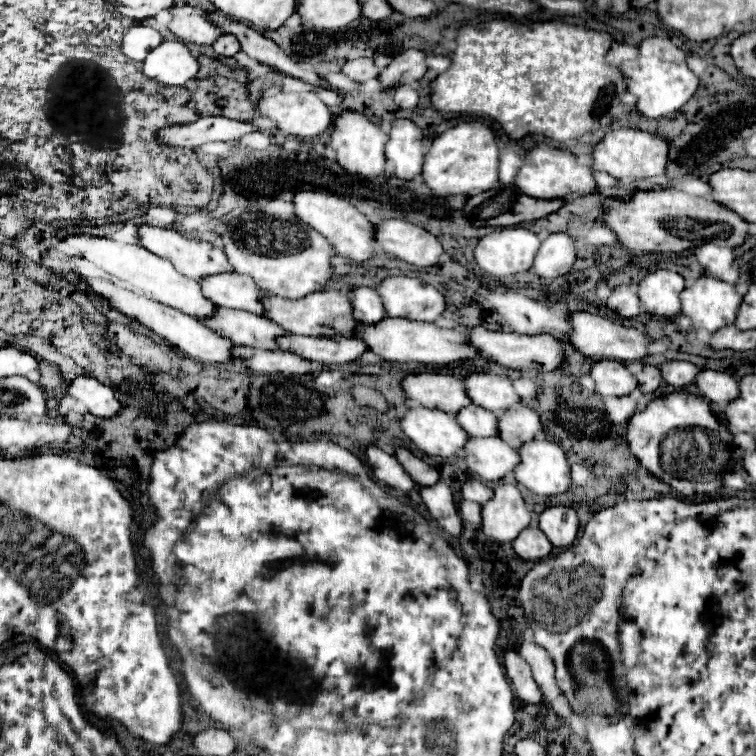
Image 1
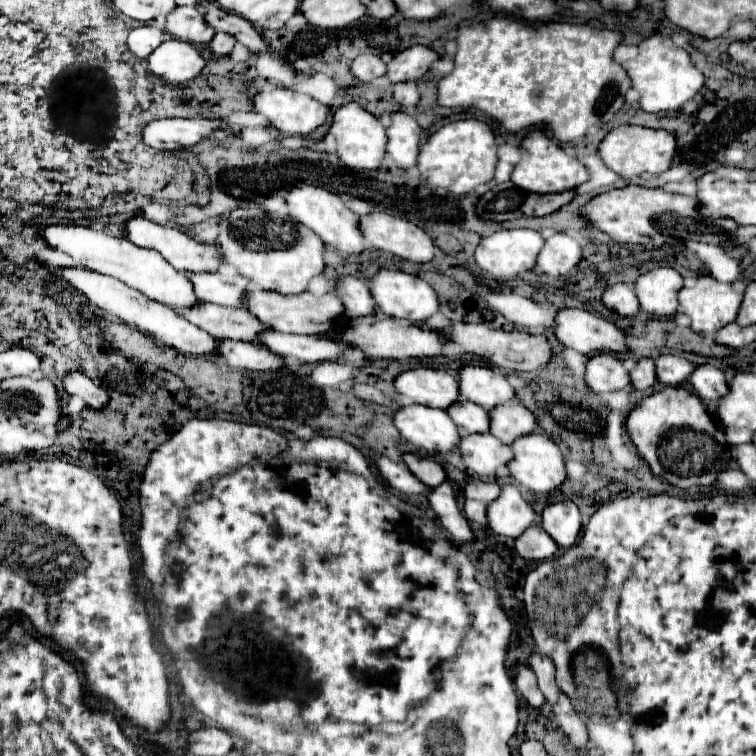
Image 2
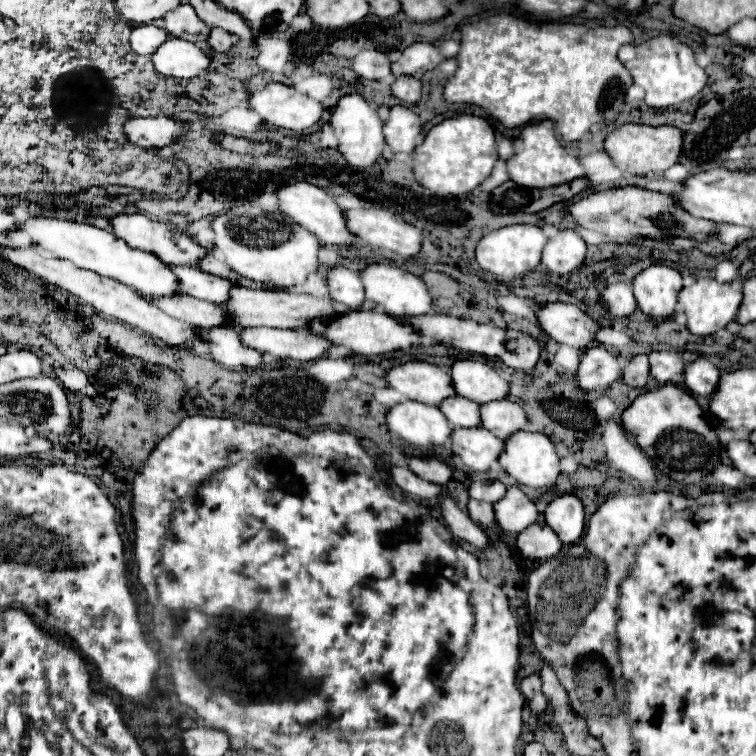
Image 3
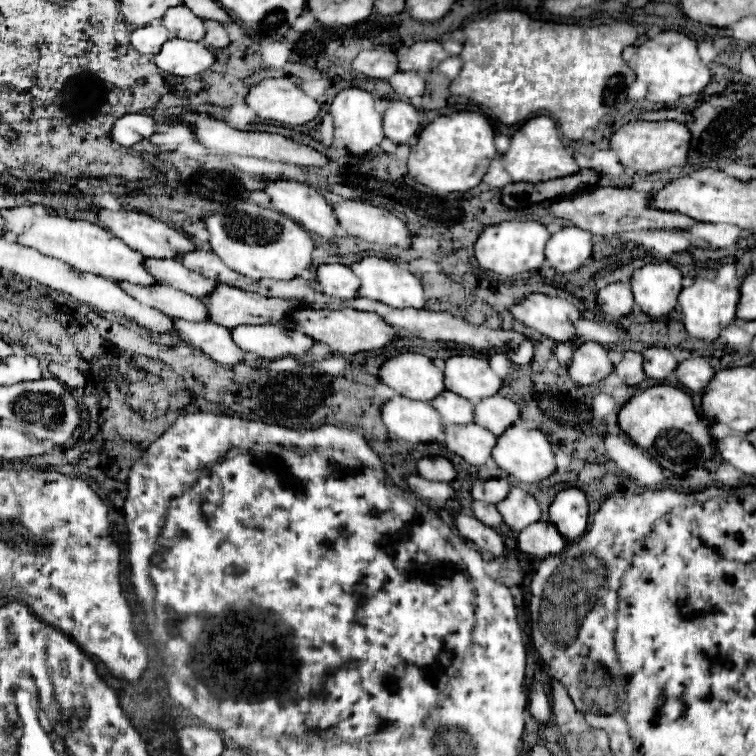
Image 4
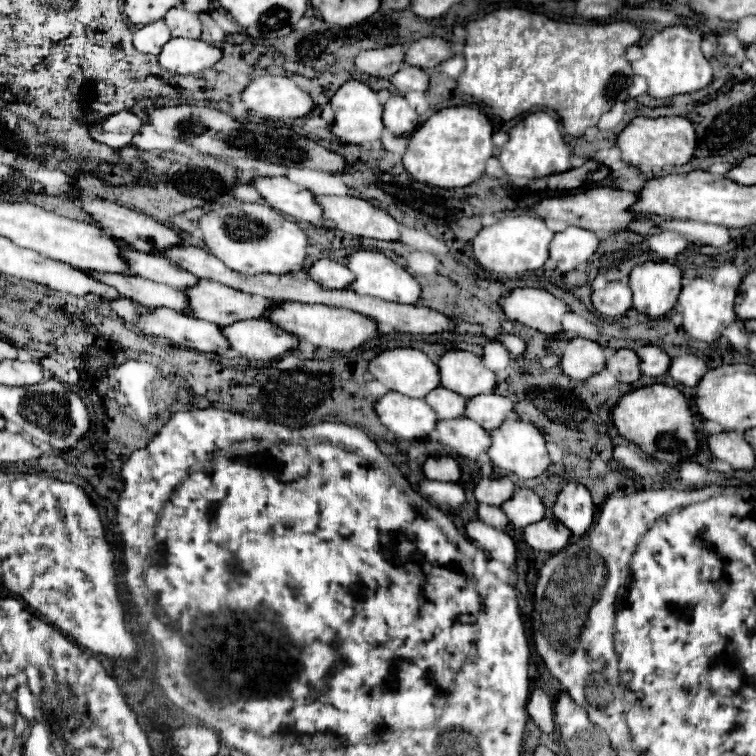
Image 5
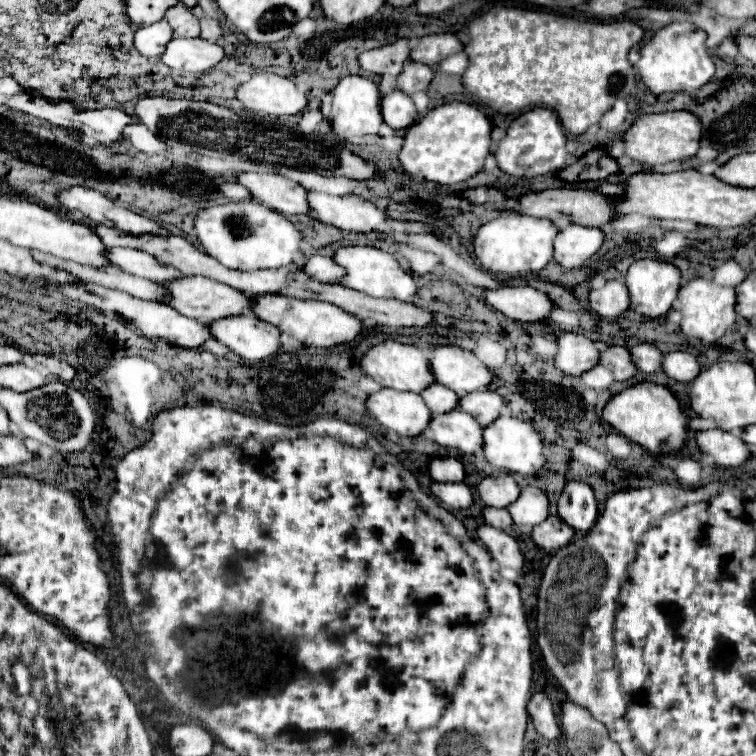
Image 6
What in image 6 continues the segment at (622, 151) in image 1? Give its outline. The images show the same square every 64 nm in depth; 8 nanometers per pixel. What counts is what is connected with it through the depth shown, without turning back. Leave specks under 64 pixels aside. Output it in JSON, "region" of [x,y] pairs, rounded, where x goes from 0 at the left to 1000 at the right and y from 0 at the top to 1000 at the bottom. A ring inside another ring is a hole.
{"region":[[[910,146],[873,148],[873,151],[849,151],[825,177],[828,204],[849,217],[878,217],[889,212],[913,209],[923,201],[929,183],[926,156]]]}

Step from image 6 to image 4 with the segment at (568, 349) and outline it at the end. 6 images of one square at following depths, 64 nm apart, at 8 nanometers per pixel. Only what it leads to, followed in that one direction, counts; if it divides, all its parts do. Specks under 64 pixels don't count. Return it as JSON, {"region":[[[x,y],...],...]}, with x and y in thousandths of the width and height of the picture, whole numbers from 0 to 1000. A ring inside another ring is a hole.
{"region":[[[765,452],[757,466],[757,481],[751,487],[751,497],[770,508],[770,511],[786,511],[804,495],[810,495],[812,481],[804,474],[804,466],[799,458],[788,452]]]}

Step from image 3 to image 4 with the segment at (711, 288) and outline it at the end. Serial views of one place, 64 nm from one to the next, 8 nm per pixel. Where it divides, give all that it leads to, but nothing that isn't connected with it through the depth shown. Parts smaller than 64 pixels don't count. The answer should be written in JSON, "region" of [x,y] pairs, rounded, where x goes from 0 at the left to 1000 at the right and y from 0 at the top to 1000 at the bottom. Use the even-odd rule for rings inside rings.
{"region":[[[921,368],[915,378],[905,381],[897,392],[897,405],[902,407],[902,429],[907,439],[918,447],[926,450],[947,450],[952,439],[974,423],[974,402],[976,402],[976,381],[963,381],[963,378],[950,378],[942,370],[926,370]]]}

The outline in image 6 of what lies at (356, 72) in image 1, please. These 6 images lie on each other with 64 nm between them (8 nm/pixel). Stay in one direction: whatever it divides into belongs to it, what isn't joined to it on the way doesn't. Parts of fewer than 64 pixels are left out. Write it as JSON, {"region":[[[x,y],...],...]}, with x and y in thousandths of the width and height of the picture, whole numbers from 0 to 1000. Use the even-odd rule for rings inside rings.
{"region":[[[529,50],[521,58],[484,66],[476,71],[474,82],[481,93],[495,98],[519,98],[526,101],[534,90],[534,82],[542,79],[542,53]]]}

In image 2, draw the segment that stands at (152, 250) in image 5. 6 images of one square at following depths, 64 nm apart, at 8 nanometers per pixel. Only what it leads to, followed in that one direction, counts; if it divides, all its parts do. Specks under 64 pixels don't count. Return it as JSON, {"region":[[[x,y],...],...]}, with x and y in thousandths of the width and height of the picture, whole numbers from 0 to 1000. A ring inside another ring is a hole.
{"region":[[[177,286],[169,294],[164,294],[164,315],[172,317],[175,323],[185,325],[185,328],[204,328],[235,360],[243,360],[243,357],[249,357],[249,360],[283,360],[291,352],[291,344],[286,341],[286,328],[283,325],[265,323],[265,320],[254,317],[251,312],[230,304],[230,302],[222,302],[222,299],[214,299],[214,296],[204,296],[201,291],[193,291],[188,286]]]}

